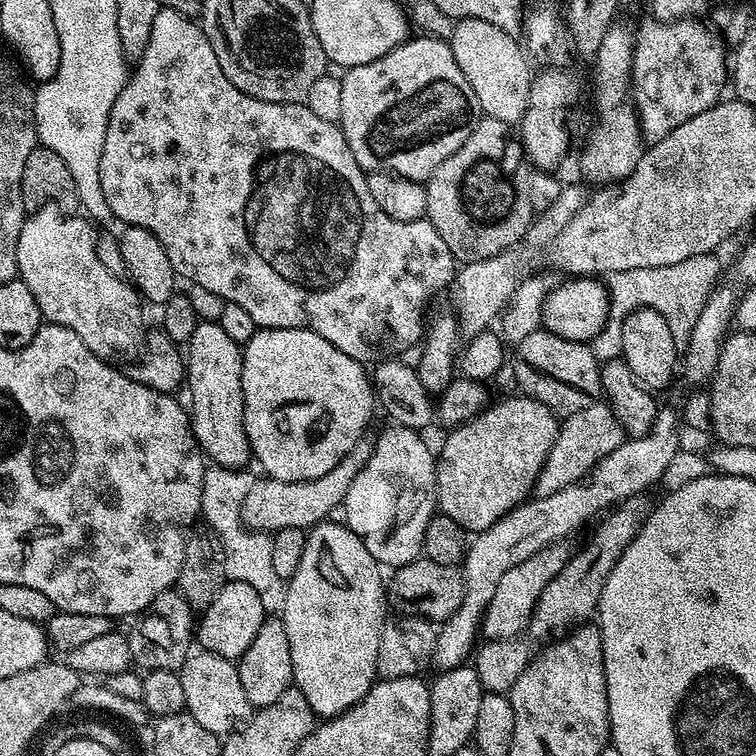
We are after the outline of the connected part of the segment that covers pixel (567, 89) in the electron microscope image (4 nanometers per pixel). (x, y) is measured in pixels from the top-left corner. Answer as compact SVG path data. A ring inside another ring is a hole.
M552 68L535 77L528 99L528 109L518 125L518 139L524 146L524 154L537 169L556 170L568 152L568 107L580 96L580 84L568 72L559 72Z

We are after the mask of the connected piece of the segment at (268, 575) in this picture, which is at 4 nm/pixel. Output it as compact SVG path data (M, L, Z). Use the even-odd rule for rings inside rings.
M205 467L202 484L202 502L200 513L205 525L222 542L225 554L227 581L246 582L261 592L266 592L270 582L275 580L271 559L273 558L273 544L271 537L264 532L251 532L243 525L241 506L256 484L257 475L250 470L230 468Z

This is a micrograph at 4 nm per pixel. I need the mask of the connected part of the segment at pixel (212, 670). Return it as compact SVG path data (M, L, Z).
M193 651L178 669L182 691L186 694L184 707L206 730L217 734L231 734L251 717L254 709L250 698L242 691L239 667L233 661L213 652Z

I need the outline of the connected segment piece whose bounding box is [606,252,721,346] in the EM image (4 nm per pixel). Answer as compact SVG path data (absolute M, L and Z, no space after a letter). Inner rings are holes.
M707 252L694 254L694 258L685 258L682 262L672 262L670 266L642 266L638 270L607 273L611 319L623 322L634 310L653 308L662 314L662 318L666 318L666 326L670 326L670 334L674 334L676 345L686 345L702 308L721 279L720 264L716 258L713 253Z

